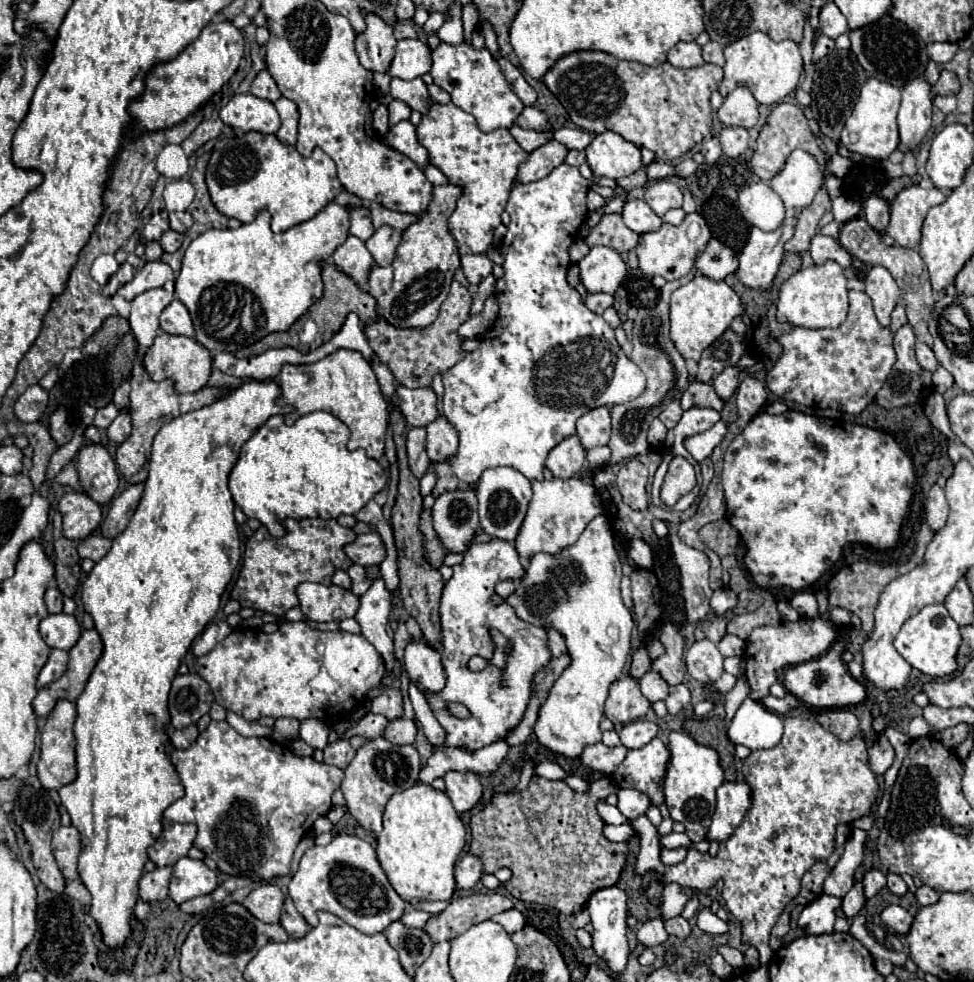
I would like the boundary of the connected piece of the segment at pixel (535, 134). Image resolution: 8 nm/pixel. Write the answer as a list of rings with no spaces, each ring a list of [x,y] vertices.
[[[513,125],[511,129],[511,135],[515,137],[515,141],[527,151],[531,153],[533,149],[541,147],[543,143],[547,143],[549,139],[553,139],[553,131],[545,131],[545,133],[539,133],[539,131],[527,131],[527,129],[521,129],[517,125]]]

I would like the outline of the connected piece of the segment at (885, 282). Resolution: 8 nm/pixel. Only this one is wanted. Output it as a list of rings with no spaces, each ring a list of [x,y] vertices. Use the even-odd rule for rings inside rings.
[[[881,265],[871,267],[867,273],[867,279],[865,279],[865,293],[873,301],[877,319],[881,321],[881,325],[887,327],[889,315],[899,301],[899,287],[897,287],[895,279],[891,277],[891,273]]]

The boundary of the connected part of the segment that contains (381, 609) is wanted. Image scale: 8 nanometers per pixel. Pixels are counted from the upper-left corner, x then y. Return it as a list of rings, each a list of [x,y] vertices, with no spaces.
[[[379,577],[373,581],[369,591],[361,597],[361,607],[355,615],[357,623],[361,625],[361,635],[367,637],[375,649],[383,655],[387,673],[392,673],[393,665],[393,639],[387,633],[391,613],[391,591],[387,591],[385,581]]]

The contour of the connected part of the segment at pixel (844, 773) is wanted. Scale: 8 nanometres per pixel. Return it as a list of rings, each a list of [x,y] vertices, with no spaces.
[[[783,717],[785,733],[783,739],[771,749],[751,751],[751,755],[743,761],[745,781],[753,789],[753,805],[747,811],[743,823],[733,831],[733,835],[719,845],[715,859],[709,853],[701,853],[697,849],[689,849],[684,861],[678,865],[663,865],[657,831],[647,817],[639,817],[631,821],[633,829],[641,837],[641,851],[637,855],[637,871],[655,871],[659,881],[663,883],[679,883],[697,891],[707,891],[721,877],[724,882],[721,896],[727,909],[741,923],[741,941],[745,945],[753,945],[759,949],[761,963],[767,965],[771,961],[769,933],[783,913],[785,905],[797,897],[801,887],[803,873],[817,861],[827,861],[827,857],[835,849],[835,827],[839,823],[853,823],[855,819],[869,815],[869,809],[879,795],[877,777],[867,767],[867,743],[863,739],[841,741],[831,731],[823,729],[815,719],[807,717]]]

